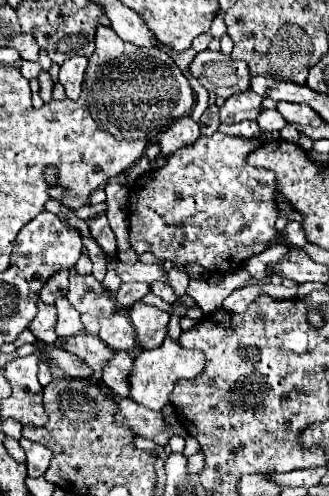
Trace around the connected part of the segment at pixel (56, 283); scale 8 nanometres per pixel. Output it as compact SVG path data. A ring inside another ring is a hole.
M60 270L46 280L46 284L40 292L40 298L46 304L54 304L54 300L60 296L66 296L66 292L68 292L68 270Z

